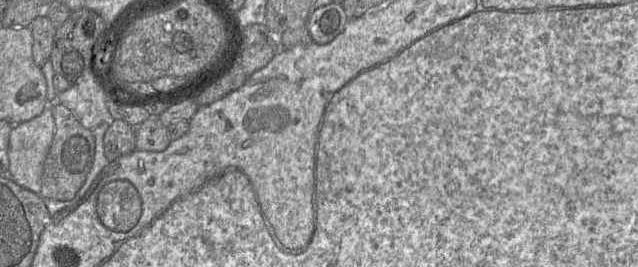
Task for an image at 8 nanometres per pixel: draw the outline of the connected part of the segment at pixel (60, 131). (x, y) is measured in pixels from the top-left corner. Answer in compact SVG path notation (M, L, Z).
M61 103L52 107L52 115L55 132L44 163L40 196L59 201L71 201L83 186L92 167L95 139L92 132L85 128L78 118Z

